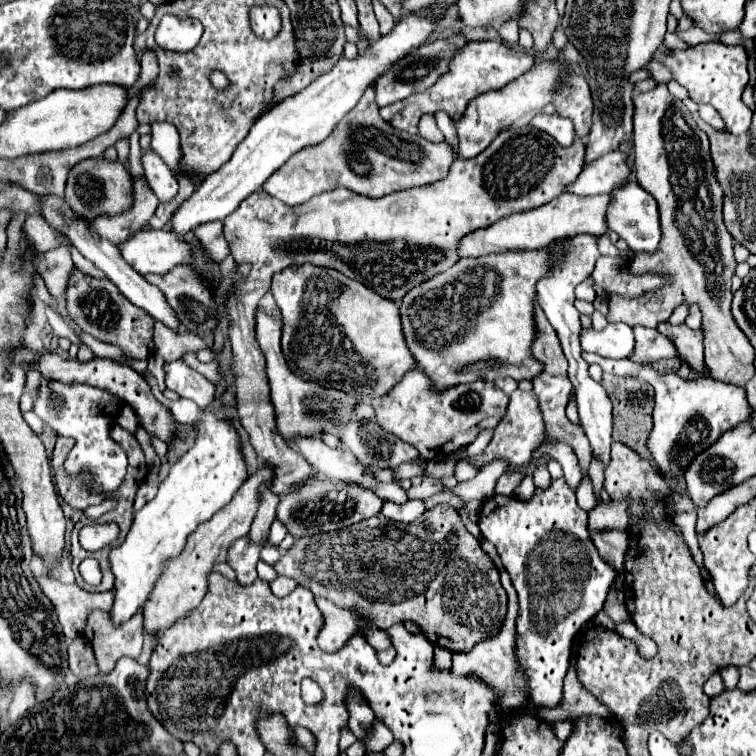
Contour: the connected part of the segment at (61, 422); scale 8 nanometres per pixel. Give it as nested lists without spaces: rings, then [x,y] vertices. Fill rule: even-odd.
[[[41,380],[39,392],[35,396],[35,414],[57,434],[75,438],[75,448],[69,452],[69,458],[63,466],[71,478],[81,478],[87,474],[91,478],[89,490],[93,494],[117,492],[127,470],[127,456],[109,436],[109,428],[113,426],[119,410],[119,406],[115,404],[117,400],[105,390],[83,384],[63,384],[53,380]]]

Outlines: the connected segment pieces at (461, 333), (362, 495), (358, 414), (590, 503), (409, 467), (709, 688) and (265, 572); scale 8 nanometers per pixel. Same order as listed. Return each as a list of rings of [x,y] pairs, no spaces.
[[[557,240],[537,250],[499,252],[481,258],[461,258],[453,268],[441,272],[425,284],[405,294],[401,302],[401,320],[405,340],[417,366],[435,382],[437,388],[449,388],[473,380],[513,378],[533,380],[543,364],[531,352],[537,334],[533,320],[533,302],[537,298],[537,280],[549,274],[553,260],[565,256],[565,240]]]
[[[309,480],[299,490],[293,490],[285,498],[281,498],[277,506],[277,518],[287,526],[289,534],[301,538],[307,534],[311,536],[319,532],[333,532],[351,526],[355,522],[367,520],[379,514],[381,506],[383,500],[367,488],[359,488],[359,486],[347,488],[335,480]]]
[[[358,404],[352,412],[353,420],[371,420],[375,417],[375,412],[370,405]]]
[[[583,476],[577,486],[577,502],[583,510],[591,510],[597,504],[597,496],[593,492],[593,484],[589,476]]]
[[[417,458],[417,460],[409,460],[405,464],[401,464],[397,470],[395,470],[395,478],[401,480],[401,478],[415,478],[415,476],[421,476],[425,472],[425,460],[423,458]]]
[[[713,674],[707,682],[705,682],[705,694],[707,696],[719,696],[721,692],[725,692],[725,688],[723,688],[723,678],[719,676],[719,674]]]
[[[262,560],[257,563],[256,570],[257,574],[259,574],[259,578],[261,578],[261,580],[265,580],[265,582],[273,582],[273,580],[277,578],[277,572]]]

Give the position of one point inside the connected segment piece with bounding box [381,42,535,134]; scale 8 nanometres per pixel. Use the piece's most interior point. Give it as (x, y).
(480, 66)

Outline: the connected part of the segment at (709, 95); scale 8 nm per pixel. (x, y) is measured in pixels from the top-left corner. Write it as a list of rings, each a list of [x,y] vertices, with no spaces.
[[[709,42],[709,44],[689,46],[687,50],[659,48],[655,58],[671,68],[675,80],[687,88],[689,98],[695,104],[709,104],[721,114],[721,118],[725,120],[727,132],[731,132],[731,134],[747,132],[747,128],[751,126],[753,112],[749,112],[749,108],[741,100],[741,94],[749,82],[745,48],[733,48],[733,46],[727,46],[721,42]]]

